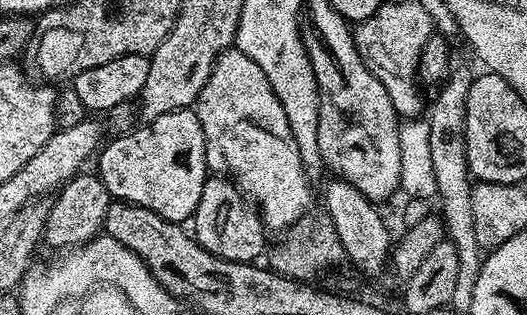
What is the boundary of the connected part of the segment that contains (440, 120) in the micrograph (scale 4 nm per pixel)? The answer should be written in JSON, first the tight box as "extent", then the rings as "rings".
{"extent":[426,57,484,282],"rings":[[[453,57],[446,79],[439,87],[439,94],[431,108],[429,105],[426,119],[430,126],[430,153],[432,170],[436,184],[437,199],[440,200],[442,209],[440,215],[446,227],[447,239],[456,246],[457,272],[456,278],[460,282],[473,282],[480,276],[484,259],[483,249],[480,248],[475,238],[475,216],[473,187],[470,170],[467,166],[466,152],[466,114],[467,96],[471,89],[474,70],[464,60]]]}

